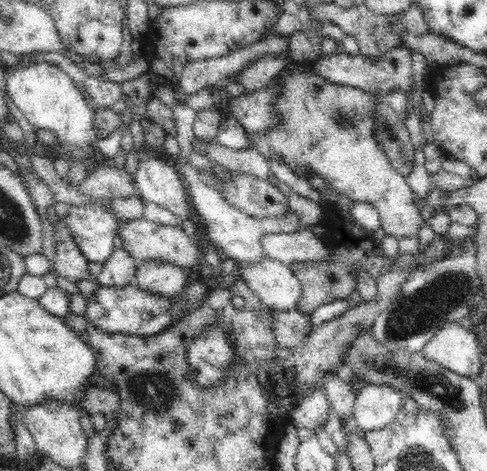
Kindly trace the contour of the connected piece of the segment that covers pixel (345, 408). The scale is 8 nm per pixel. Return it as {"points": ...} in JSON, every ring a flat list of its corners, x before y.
{"points":[[341,368,328,375,321,375,318,387,326,394,330,408,334,409,341,424,352,417,357,391,349,386,349,370]]}

